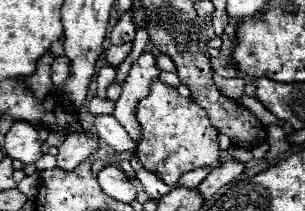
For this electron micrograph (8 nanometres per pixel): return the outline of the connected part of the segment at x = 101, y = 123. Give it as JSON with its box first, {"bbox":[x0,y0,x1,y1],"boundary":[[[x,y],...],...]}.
{"bbox":[94,115,136,153],"boundary":[[[98,115],[94,129],[102,141],[106,141],[110,147],[114,147],[118,153],[122,151],[136,151],[136,143],[130,139],[130,135],[124,131],[124,127],[112,117],[112,115]]]}

